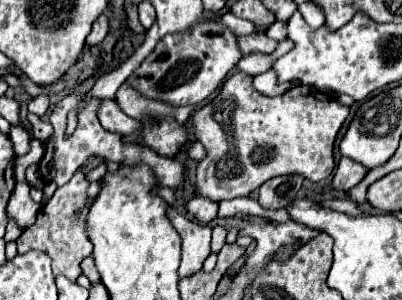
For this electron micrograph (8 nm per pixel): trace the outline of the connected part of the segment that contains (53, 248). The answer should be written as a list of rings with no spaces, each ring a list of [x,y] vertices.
[[[77,171],[71,181],[55,191],[51,201],[41,207],[37,221],[23,231],[23,235],[17,239],[17,249],[19,253],[27,253],[29,249],[39,249],[45,251],[51,261],[53,261],[53,273],[55,275],[65,275],[71,281],[75,281],[81,275],[81,261],[83,257],[91,255],[93,245],[85,235],[85,217],[89,211],[87,199],[87,187],[89,183],[85,181],[85,175]]]

